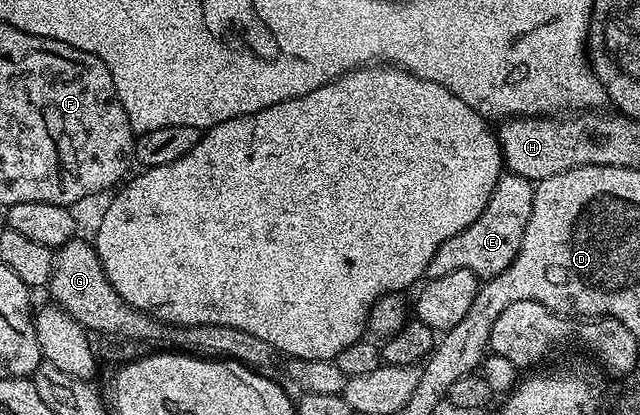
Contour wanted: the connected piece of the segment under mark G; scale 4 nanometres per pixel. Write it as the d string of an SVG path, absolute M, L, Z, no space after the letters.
M75 238L68 241L63 248L57 249L54 258L54 269L52 278L48 285L49 299L58 307L64 309L80 327L86 329L87 333L97 334L98 336L119 336L129 340L146 340L152 345L157 345L158 340L171 340L174 344L179 344L183 353L199 358L225 358L227 360L236 360L247 368L255 370L266 370L266 367L276 359L276 353L268 342L263 342L261 338L256 338L256 334L244 334L244 330L236 330L232 326L192 326L184 328L171 326L165 320L158 320L154 316L142 312L139 308L134 308L116 294L112 282L108 282L108 274L104 274L104 266L98 257L98 251L94 249L93 243L89 239L81 240Z

